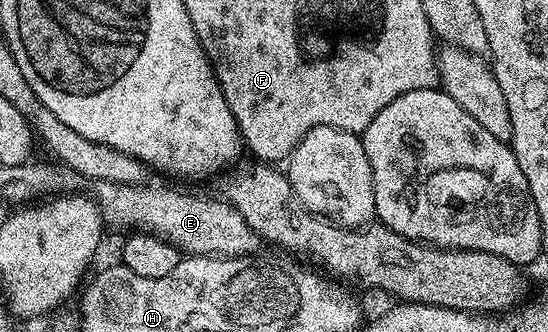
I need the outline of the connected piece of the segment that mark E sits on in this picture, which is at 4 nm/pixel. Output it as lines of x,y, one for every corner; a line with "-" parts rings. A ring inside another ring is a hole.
111,182
96,183
94,185
95,192
93,191
94,199
97,201
99,206
99,212
103,215
104,225
110,226
111,224
115,228
131,228
127,230
134,230
139,234
150,234
152,236
159,237
160,240
166,242
168,245
171,244
175,248
180,248
180,253
190,254
192,256
250,256
258,253
261,247
261,241
255,231
253,231
248,224
245,222
245,218
241,218
241,214
236,208
231,207
230,204
222,202
220,199
216,200
205,200
201,196
189,196
185,192
177,192
169,188
147,188
146,183
142,184
115,184

